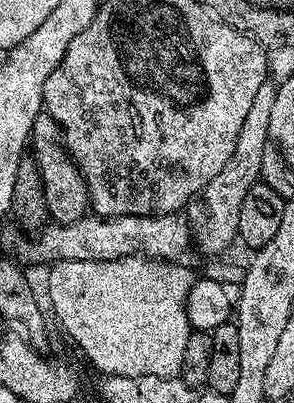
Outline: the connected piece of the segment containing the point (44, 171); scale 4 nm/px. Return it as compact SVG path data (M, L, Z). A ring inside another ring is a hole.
M45 112L36 116L32 124L32 132L28 143L29 153L38 165L40 180L44 184L44 200L46 213L55 223L75 222L87 217L90 210L90 197L84 176L78 171L74 159L66 150L66 143L62 138L62 125Z

